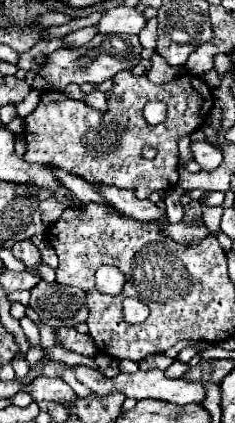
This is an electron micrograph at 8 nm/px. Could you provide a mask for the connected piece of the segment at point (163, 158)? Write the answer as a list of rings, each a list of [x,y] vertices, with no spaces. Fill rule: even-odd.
[[[121,71],[113,79],[113,87],[105,93],[107,111],[87,107],[83,101],[73,101],[65,93],[45,91],[37,109],[25,117],[25,161],[49,163],[67,173],[79,175],[89,183],[103,183],[121,189],[131,189],[137,199],[147,199],[153,191],[167,191],[177,185],[177,139],[191,135],[205,123],[205,115],[213,109],[213,95],[207,83],[193,75],[183,75],[173,83],[155,85],[149,79],[135,77],[131,71]],[[159,99],[167,105],[167,119],[161,125],[149,125],[143,119],[147,101]],[[143,147],[157,149],[153,161],[141,157]]]

